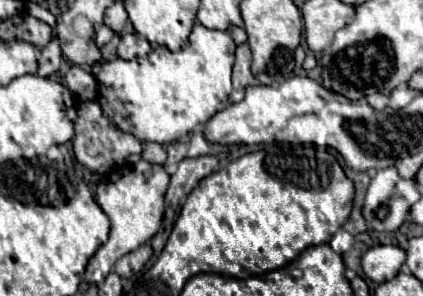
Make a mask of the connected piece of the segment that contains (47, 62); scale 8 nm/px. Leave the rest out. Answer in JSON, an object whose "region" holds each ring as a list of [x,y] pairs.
{"region":[[[53,37],[39,53],[39,77],[51,77],[53,73],[59,71],[61,65],[61,49],[59,49],[59,41],[57,37]]]}

